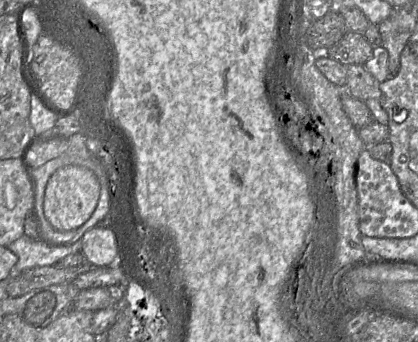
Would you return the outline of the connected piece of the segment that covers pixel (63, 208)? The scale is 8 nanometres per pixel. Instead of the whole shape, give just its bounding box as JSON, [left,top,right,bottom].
[43,165,100,231]

